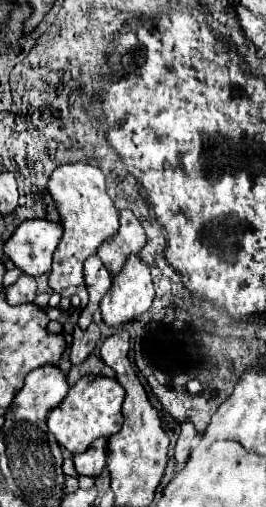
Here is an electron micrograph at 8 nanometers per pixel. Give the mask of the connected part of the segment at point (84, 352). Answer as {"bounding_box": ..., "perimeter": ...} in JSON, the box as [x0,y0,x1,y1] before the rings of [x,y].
{"bounding_box":[71,322,101,364],"perimeter":[[[95,322],[87,330],[81,330],[79,326],[75,326],[73,344],[71,344],[71,362],[81,364],[95,350],[99,336],[101,336],[101,332]]]}

